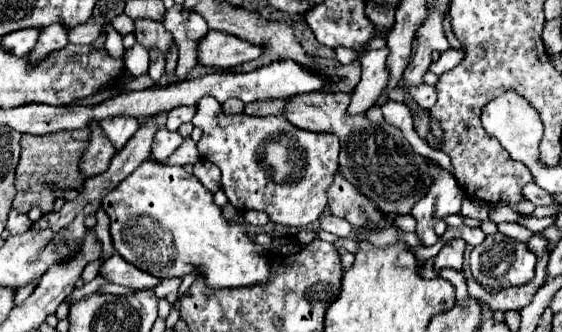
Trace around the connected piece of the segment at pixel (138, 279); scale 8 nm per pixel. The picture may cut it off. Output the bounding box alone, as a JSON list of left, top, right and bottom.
[100,252,160,290]

